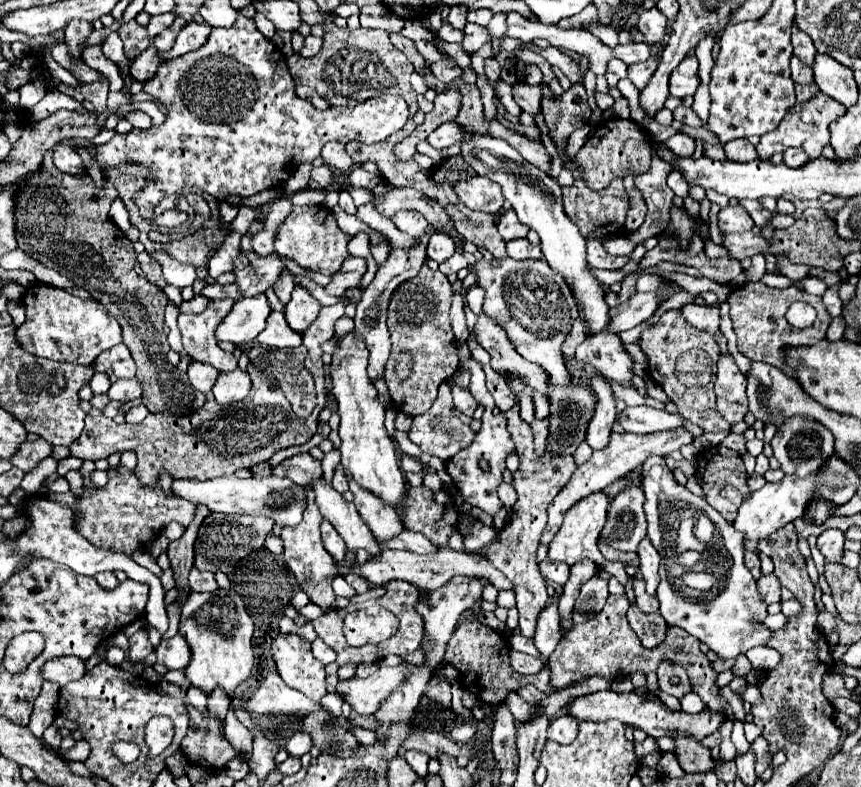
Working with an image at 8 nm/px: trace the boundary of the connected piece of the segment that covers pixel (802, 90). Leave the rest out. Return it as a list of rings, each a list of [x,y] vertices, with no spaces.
[[[809,83],[809,85],[795,85],[795,93],[797,93],[797,101],[803,103],[803,101],[813,99],[813,95],[817,95],[819,91],[815,83]]]

